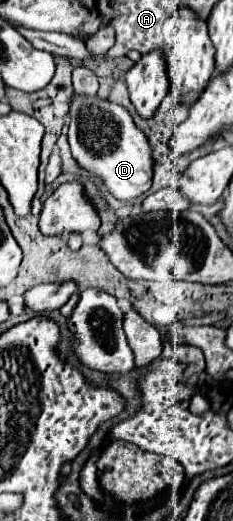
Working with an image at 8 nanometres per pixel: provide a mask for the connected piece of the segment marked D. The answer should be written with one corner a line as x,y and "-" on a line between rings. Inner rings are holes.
74,95
70,103
70,115
72,121
68,129
68,143
72,157
84,171
98,177
106,191
120,201
136,199
150,189
154,173
154,149
144,131
136,127
126,107
98,97

